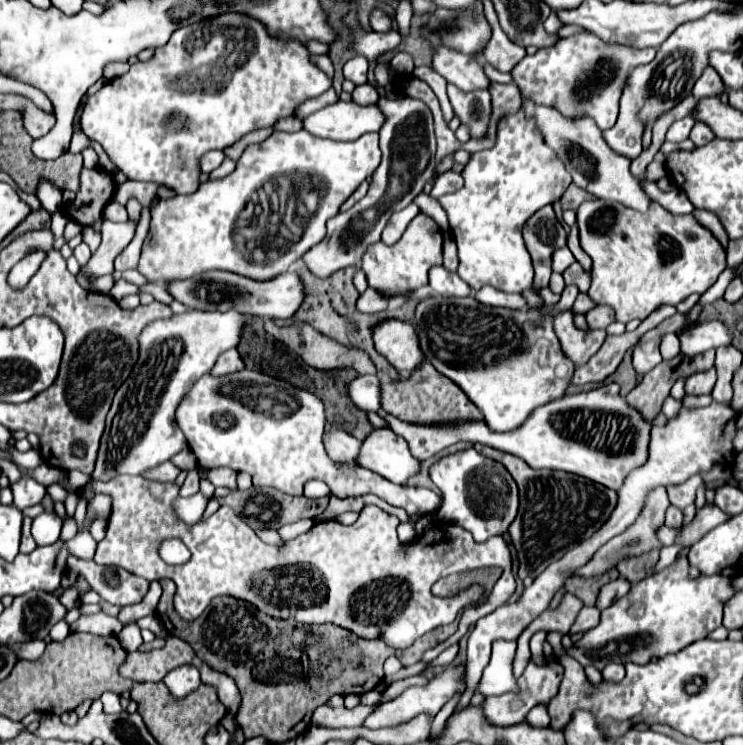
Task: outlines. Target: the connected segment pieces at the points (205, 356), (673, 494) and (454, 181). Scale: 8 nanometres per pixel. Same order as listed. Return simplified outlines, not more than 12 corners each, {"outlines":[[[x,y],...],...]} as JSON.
{"outlines":[[[185,311],[141,331],[91,481],[187,447],[175,409],[245,315]],[[689,477],[679,485],[669,485],[671,505],[685,509],[695,503],[701,477]],[[461,173],[437,175],[431,197],[453,193],[463,187]]]}

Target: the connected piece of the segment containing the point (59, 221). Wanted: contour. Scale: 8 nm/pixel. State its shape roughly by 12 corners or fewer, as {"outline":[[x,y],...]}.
{"outline":[[63,210],[51,216],[54,239],[63,236],[69,218]]}

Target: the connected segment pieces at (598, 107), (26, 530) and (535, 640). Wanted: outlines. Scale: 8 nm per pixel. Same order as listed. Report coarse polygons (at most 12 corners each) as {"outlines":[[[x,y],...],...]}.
{"outlines":[[[559,39],[513,71],[523,97],[615,125],[657,49]],[[23,517],[21,553],[31,553],[37,547],[31,537],[31,517]],[[537,631],[531,637],[531,655],[537,665],[543,663],[543,641],[547,633]]]}

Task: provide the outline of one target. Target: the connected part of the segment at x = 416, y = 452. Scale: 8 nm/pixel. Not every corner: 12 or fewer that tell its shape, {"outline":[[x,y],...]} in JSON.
{"outline":[[619,385],[565,395],[509,433],[377,411],[413,457],[459,441],[619,489],[651,425]]}

